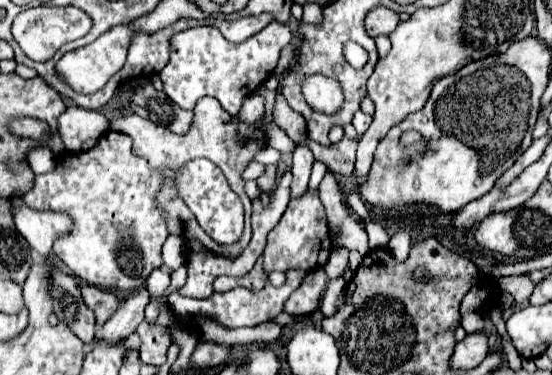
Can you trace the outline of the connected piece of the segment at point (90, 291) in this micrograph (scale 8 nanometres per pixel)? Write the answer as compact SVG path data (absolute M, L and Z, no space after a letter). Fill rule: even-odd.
M83 284L81 286L81 294L83 294L83 300L85 304L95 312L95 318L97 318L97 324L105 324L105 320L117 310L119 306L119 298L113 294L113 292L107 292L107 290L99 290L97 286L87 286Z

